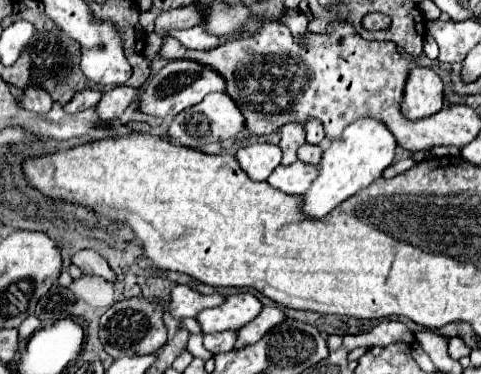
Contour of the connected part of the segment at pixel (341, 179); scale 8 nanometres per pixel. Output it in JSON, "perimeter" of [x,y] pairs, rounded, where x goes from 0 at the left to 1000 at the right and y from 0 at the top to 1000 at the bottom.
{"perimeter":[[[788,316],[738,321],[713,353],[713,364],[692,374],[688,390],[672,406],[672,422],[663,433],[667,465],[647,492],[647,503],[630,519],[630,567],[651,583],[672,583],[709,540],[717,540],[746,508],[759,508],[771,487],[780,487],[796,465],[805,444],[817,439],[821,396],[825,396],[825,374]]]}

